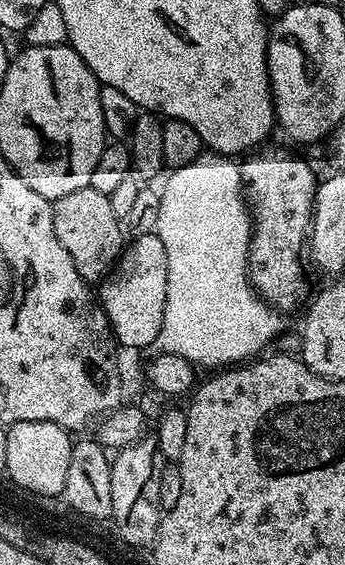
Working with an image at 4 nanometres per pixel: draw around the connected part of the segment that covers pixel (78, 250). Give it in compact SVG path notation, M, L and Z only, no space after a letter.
M90 187L81 191L72 191L70 195L61 195L51 202L53 211L53 231L61 239L61 247L69 251L77 275L88 283L98 283L115 268L120 253L125 248L125 229L121 218L113 215L113 203L110 197L101 195L101 191Z

